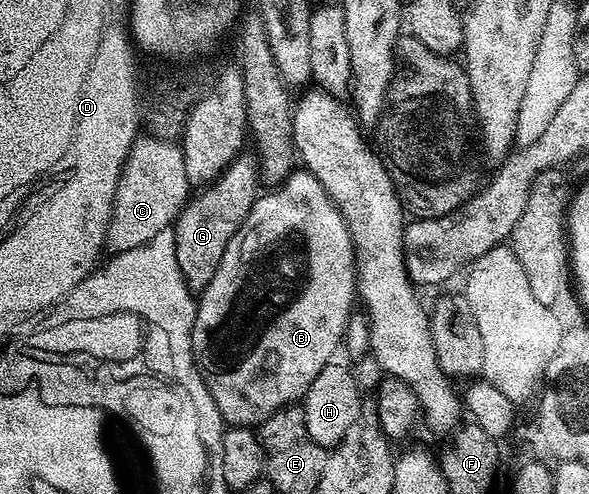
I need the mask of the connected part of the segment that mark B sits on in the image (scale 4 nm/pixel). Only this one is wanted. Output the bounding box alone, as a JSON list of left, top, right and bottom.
[192,168,358,427]

